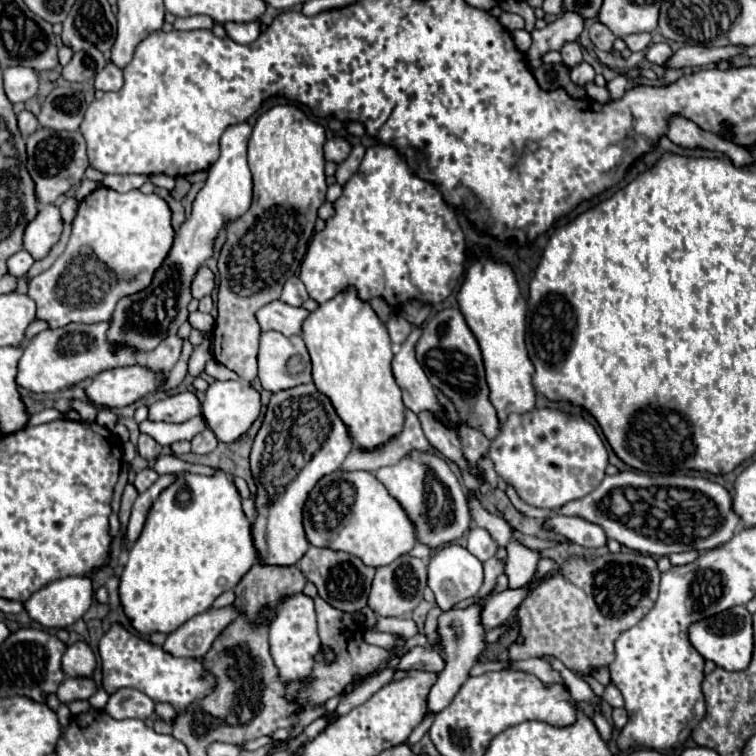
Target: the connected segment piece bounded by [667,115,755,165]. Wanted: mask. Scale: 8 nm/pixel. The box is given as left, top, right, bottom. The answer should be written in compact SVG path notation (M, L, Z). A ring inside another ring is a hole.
M671 115L667 137L681 145L681 147L705 147L709 151L721 151L727 157L733 157L735 165L747 165L755 163L755 159L749 155L749 151L741 145L735 145L729 139L721 139L719 135L701 129L691 119L685 119L681 115ZM743 155L743 157L741 157Z

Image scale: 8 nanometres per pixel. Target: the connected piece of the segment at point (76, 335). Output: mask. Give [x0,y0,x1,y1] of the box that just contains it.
[15,323,137,393]

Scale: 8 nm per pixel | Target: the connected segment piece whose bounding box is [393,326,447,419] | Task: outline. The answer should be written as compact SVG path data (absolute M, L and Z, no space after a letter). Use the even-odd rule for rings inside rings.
M414 326L407 341L397 349L397 353L393 357L393 375L395 375L397 385L403 391L403 403L407 409L411 409L415 413L429 411L435 417L445 419L447 413L445 413L443 405L437 401L437 391L429 383L425 371L419 367L419 363L415 359L415 343L422 331L419 326Z

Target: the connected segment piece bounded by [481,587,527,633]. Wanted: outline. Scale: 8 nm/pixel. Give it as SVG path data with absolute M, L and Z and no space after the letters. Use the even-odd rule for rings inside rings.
M521 587L521 589L507 589L495 597L483 597L483 605L481 605L483 629L489 633L491 629L507 623L513 609L519 607L519 603L523 601L525 593L527 587Z

